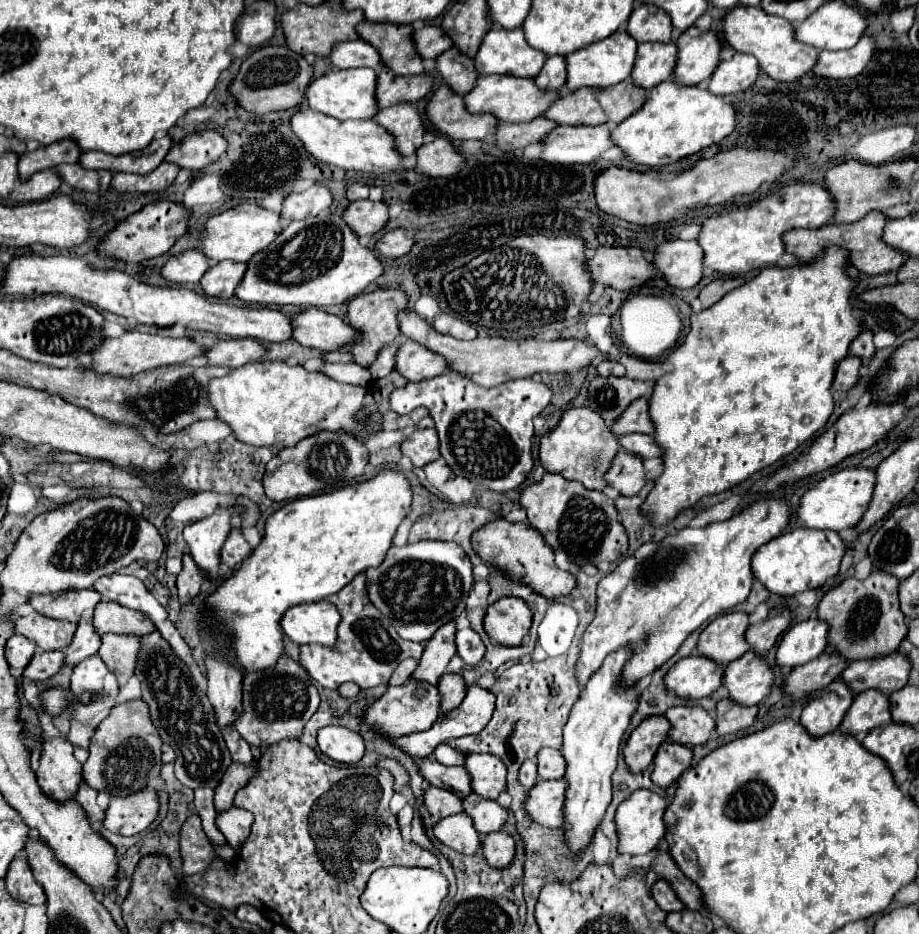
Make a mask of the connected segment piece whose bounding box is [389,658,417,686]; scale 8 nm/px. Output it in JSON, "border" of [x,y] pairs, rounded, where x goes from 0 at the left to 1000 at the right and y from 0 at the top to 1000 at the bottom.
{"border":[[[449,704],[439,707],[439,709],[432,713],[432,717],[428,719],[428,724],[425,724],[425,728],[423,728],[423,734],[434,734],[434,732],[441,732],[441,730],[449,724],[452,715],[454,715],[454,709],[452,709]]]}

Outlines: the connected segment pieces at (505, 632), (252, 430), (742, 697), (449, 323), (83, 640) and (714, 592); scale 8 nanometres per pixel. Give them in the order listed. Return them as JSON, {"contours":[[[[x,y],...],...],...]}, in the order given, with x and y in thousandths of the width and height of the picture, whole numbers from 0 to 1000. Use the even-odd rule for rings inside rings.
{"contours":[[[[545,640],[530,651],[528,677],[545,692],[565,692],[578,672],[578,660],[567,640]]],[[[308,385],[267,390],[262,394],[254,394],[247,403],[232,405],[232,409],[227,409],[227,433],[234,437],[236,448],[251,456],[256,469],[273,478],[304,475],[312,480],[321,478],[328,469],[334,469],[336,465],[343,465],[347,460],[375,460],[386,469],[399,473],[408,463],[415,460],[415,443],[399,415],[371,411],[349,398],[334,398],[328,390],[314,392]]],[[[815,696],[806,704],[791,711],[787,734],[793,739],[793,747],[802,754],[819,756],[837,745],[841,728],[843,722],[835,707]]],[[[478,336],[476,340],[471,340],[471,351],[480,358],[489,358],[499,364],[515,364],[519,360],[517,347],[504,340],[495,340],[491,336]]],[[[90,662],[82,675],[79,687],[71,694],[71,715],[82,715],[92,704],[101,702],[106,698],[106,692],[110,690],[110,683],[101,675],[101,668],[97,662]]],[[[830,533],[815,540],[811,546],[789,559],[776,559],[767,565],[743,565],[737,572],[728,572],[719,580],[700,582],[689,595],[682,595],[663,617],[652,623],[647,664],[641,668],[632,685],[632,704],[628,709],[630,734],[637,737],[637,730],[656,711],[665,696],[684,690],[691,698],[680,711],[678,732],[693,732],[700,724],[724,711],[754,675],[800,647],[811,645],[822,621],[817,610],[819,593],[832,580],[845,576],[859,563],[859,555],[859,540],[852,533]]]]}

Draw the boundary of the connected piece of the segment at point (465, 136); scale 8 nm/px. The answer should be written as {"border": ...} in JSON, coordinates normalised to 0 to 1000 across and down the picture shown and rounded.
{"border":[[[486,90],[476,94],[465,113],[467,128],[478,143],[493,152],[526,150],[539,143],[541,126],[536,122],[510,122],[504,103],[495,101]]]}

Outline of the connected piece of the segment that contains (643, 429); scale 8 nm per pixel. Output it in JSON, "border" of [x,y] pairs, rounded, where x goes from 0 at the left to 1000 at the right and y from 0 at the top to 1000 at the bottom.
{"border":[[[693,426],[671,450],[663,454],[663,460],[669,467],[680,467],[687,465],[687,460],[697,463],[697,465],[711,465],[711,452],[706,448],[706,433],[704,426]]]}

